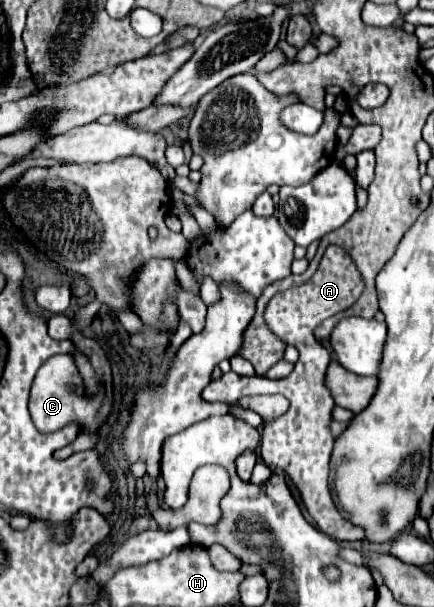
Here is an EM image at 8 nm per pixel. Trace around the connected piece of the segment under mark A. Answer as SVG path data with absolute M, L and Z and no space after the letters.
M328 246L316 274L300 286L294 286L290 290L284 290L276 294L264 312L266 326L284 342L298 348L300 358L292 370L290 376L280 380L268 380L258 376L240 376L236 372L222 374L220 380L212 380L204 392L202 398L208 402L238 402L244 396L258 396L258 394L282 394L290 400L288 412L284 412L280 418L274 418L272 422L264 424L264 440L260 444L260 454L264 464L272 472L286 474L294 486L300 492L300 498L316 522L316 526L336 540L364 540L364 528L352 524L342 516L338 506L332 500L332 492L328 486L330 478L330 456L334 448L334 436L330 432L332 422L332 410L334 410L334 398L326 386L326 370L332 360L330 352L314 338L314 328L330 318L332 314L340 314L346 308L350 308L358 296L362 294L364 282L360 272L356 270L352 258L340 248L340 246Z

